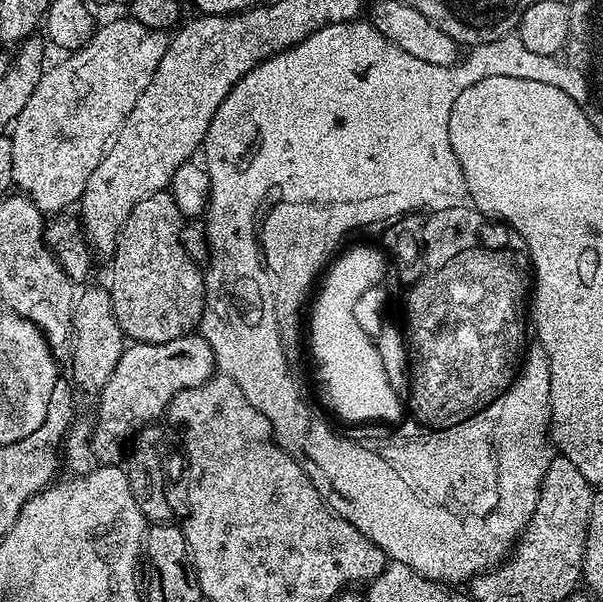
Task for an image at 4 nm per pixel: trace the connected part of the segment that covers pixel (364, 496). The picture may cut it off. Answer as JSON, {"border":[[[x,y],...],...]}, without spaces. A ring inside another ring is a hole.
{"border":[[[354,21],[352,23],[336,23],[327,25],[319,29],[311,37],[307,37],[301,43],[289,47],[286,51],[279,51],[272,55],[270,59],[265,59],[245,74],[242,79],[223,97],[223,105],[215,113],[211,125],[205,134],[203,144],[203,166],[207,174],[210,175],[210,195],[208,207],[203,216],[210,222],[210,239],[213,239],[211,261],[204,268],[205,277],[205,305],[201,314],[199,333],[208,341],[213,350],[213,356],[217,362],[216,370],[222,375],[231,377],[239,389],[243,389],[243,397],[267,417],[267,421],[273,430],[273,440],[283,448],[290,457],[300,464],[307,462],[317,463],[317,471],[321,471],[321,479],[317,479],[317,471],[306,471],[307,477],[312,480],[315,489],[320,492],[322,498],[329,504],[330,508],[340,518],[346,519],[363,537],[367,537],[394,563],[402,563],[411,569],[415,569],[423,577],[433,579],[437,583],[446,585],[462,585],[470,582],[470,575],[465,571],[465,527],[483,527],[483,531],[489,531],[489,523],[497,523],[499,517],[513,517],[503,513],[505,511],[525,511],[519,517],[530,518],[537,508],[541,483],[544,480],[547,469],[555,457],[555,448],[549,433],[549,422],[545,420],[545,387],[551,389],[551,373],[549,372],[549,358],[543,349],[543,345],[533,341],[528,344],[527,354],[520,364],[519,370],[509,386],[509,395],[501,399],[501,407],[493,403],[485,415],[477,415],[477,419],[469,419],[465,427],[453,427],[453,431],[445,431],[445,435],[433,435],[433,443],[425,439],[425,443],[409,443],[405,447],[405,459],[399,457],[396,449],[390,450],[389,455],[384,455],[381,451],[372,451],[369,447],[364,447],[361,443],[356,443],[353,439],[347,439],[336,435],[319,416],[313,412],[313,407],[307,401],[305,391],[305,377],[303,375],[303,315],[301,319],[301,306],[310,298],[323,268],[334,258],[337,246],[341,243],[341,238],[345,235],[345,240],[339,248],[340,254],[346,255],[355,250],[366,250],[376,246],[379,253],[386,257],[392,256],[395,251],[395,239],[387,232],[381,231],[377,235],[377,240],[372,239],[373,223],[380,219],[401,220],[401,207],[417,207],[417,203],[429,203],[429,207],[445,207],[445,203],[453,203],[457,199],[457,191],[465,190],[465,178],[461,172],[459,161],[455,157],[455,149],[451,149],[451,133],[449,132],[449,122],[451,121],[451,105],[455,105],[455,97],[475,85],[475,59],[466,56],[460,62],[451,67],[440,67],[431,65],[427,61],[419,61],[419,57],[411,57],[411,53],[403,53],[399,45],[387,41],[383,33],[379,33],[373,28],[373,24],[368,21]],[[281,191],[329,191],[329,207],[333,211],[317,211],[317,207],[281,207],[281,211],[273,211],[273,203],[277,203],[277,195]],[[313,451],[321,455],[321,459],[313,459]]]}

